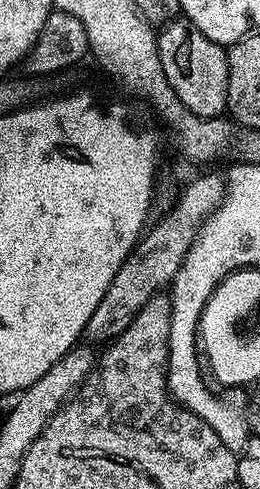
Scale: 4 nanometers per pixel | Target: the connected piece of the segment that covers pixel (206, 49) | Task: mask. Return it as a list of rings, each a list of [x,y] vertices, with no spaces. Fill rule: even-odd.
[[[183,18],[169,19],[161,28],[164,29],[159,29],[156,50],[166,82],[195,116],[219,117],[228,102],[228,53],[225,45],[215,44]]]

